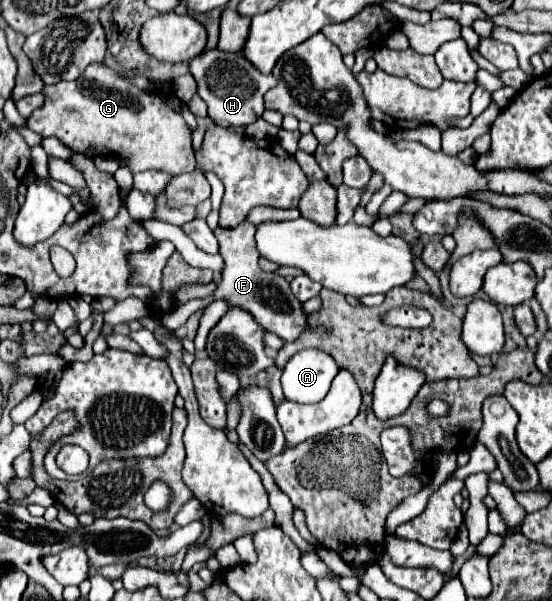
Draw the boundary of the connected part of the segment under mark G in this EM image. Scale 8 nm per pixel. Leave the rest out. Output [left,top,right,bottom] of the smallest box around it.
[27,63,196,177]

